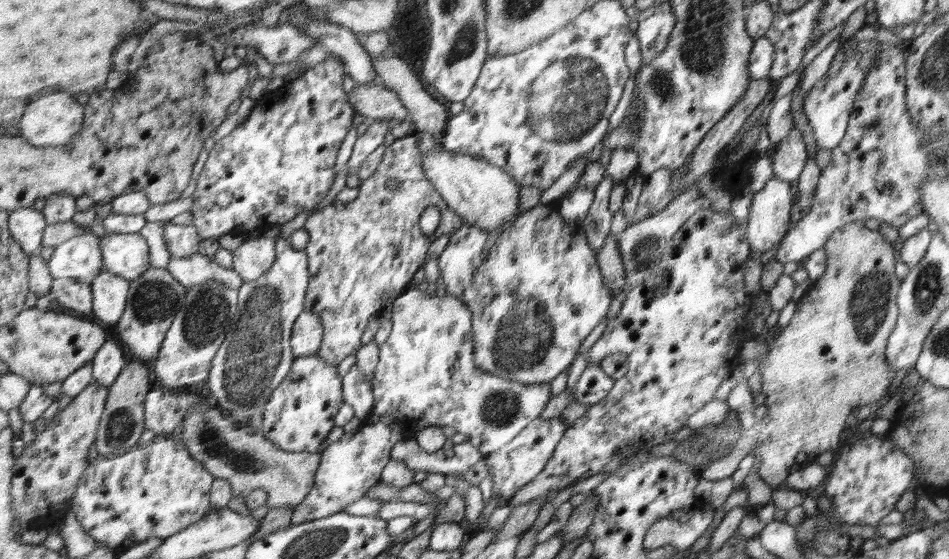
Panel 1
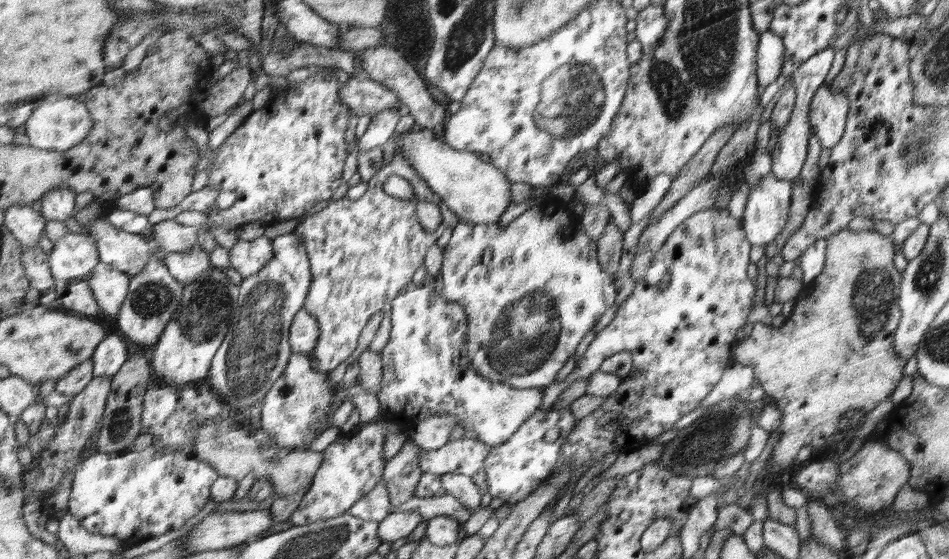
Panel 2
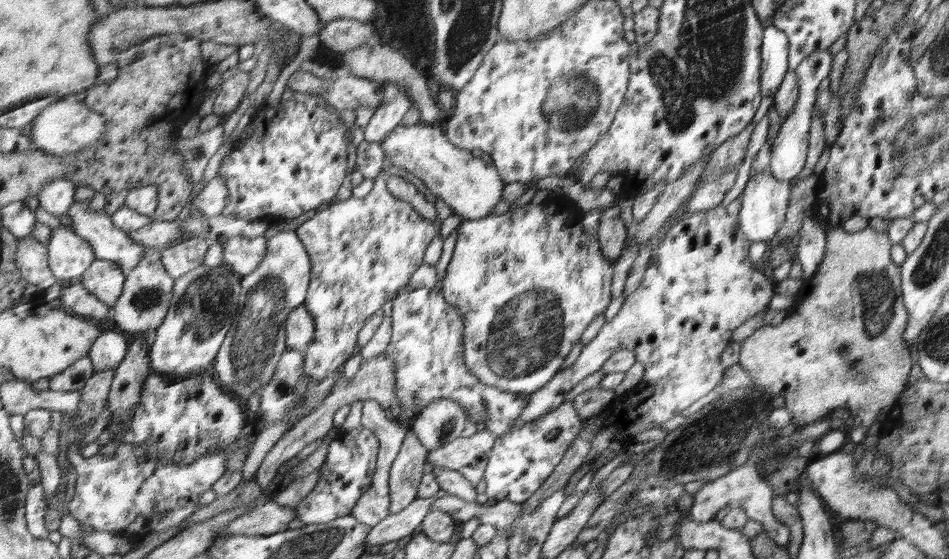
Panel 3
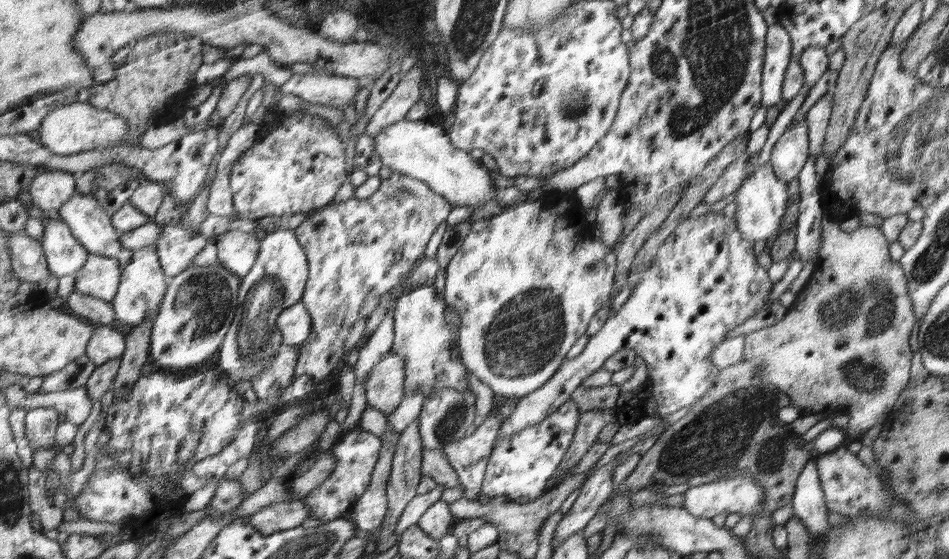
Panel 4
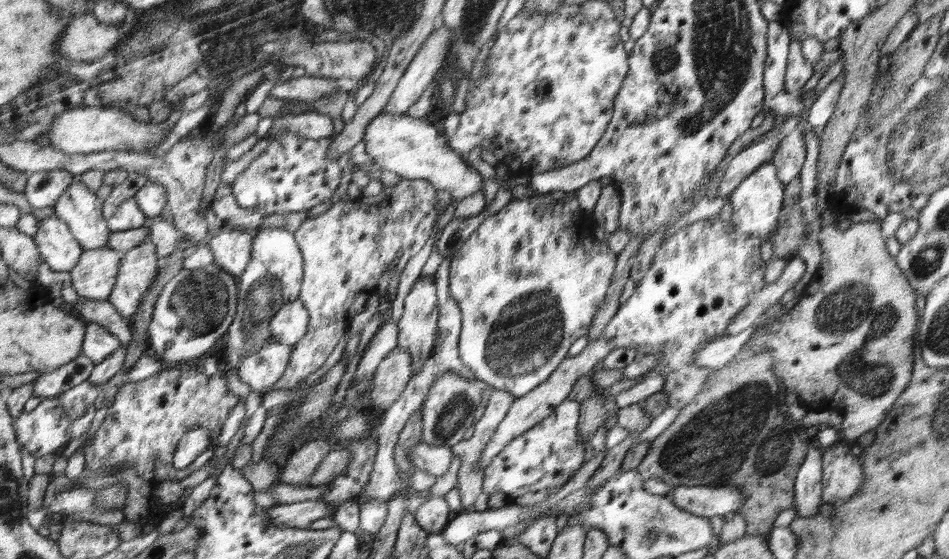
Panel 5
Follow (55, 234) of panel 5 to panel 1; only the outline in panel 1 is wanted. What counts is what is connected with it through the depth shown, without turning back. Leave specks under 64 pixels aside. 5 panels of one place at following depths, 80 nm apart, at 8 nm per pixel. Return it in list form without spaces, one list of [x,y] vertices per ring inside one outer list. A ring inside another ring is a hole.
[[[84,233],[58,245],[49,260],[57,279],[77,279],[93,284],[104,269],[102,245],[97,234]]]

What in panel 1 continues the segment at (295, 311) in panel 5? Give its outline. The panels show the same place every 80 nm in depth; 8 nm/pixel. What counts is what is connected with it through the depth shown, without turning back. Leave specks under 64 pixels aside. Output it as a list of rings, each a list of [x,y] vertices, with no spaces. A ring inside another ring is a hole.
[[[304,310],[296,319],[291,334],[291,351],[295,358],[316,354],[323,342],[323,324],[318,315]]]

